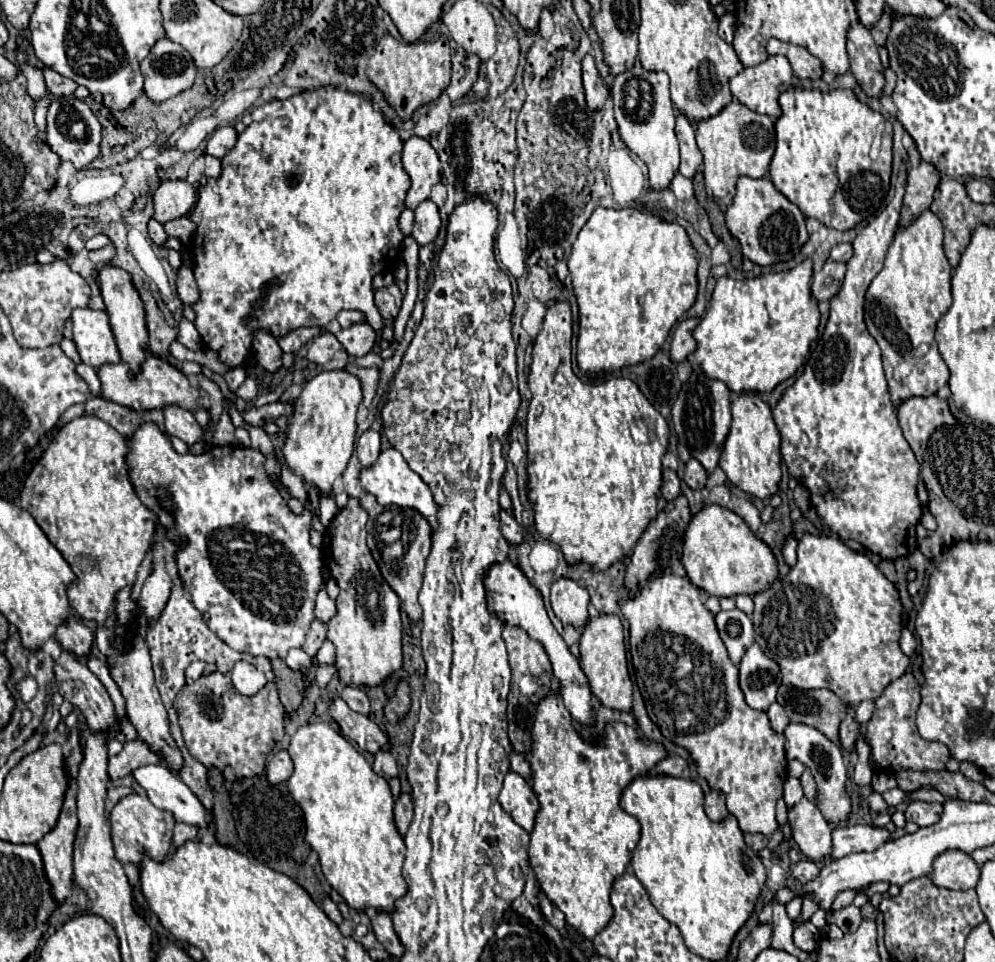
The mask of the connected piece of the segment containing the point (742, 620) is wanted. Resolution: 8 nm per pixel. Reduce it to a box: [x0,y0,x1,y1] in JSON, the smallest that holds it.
[716,609,754,665]

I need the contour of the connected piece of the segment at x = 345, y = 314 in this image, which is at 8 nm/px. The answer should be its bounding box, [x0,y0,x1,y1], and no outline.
[338,311,364,327]

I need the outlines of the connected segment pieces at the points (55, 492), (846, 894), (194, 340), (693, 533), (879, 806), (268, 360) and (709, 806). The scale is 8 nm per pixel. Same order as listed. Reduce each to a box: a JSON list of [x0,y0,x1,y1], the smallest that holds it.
[[20,415,158,623],[830,891,856,911],[178,317,202,351],[682,505,778,597],[868,791,889,813],[254,331,282,373],[704,791,730,823]]

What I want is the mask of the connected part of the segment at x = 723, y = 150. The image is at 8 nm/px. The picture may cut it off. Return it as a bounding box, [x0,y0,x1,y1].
[696,99,776,207]

